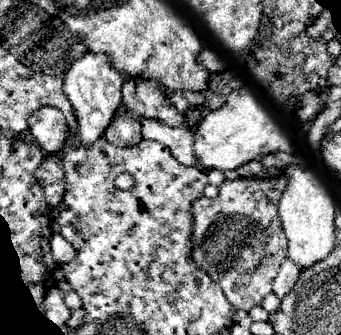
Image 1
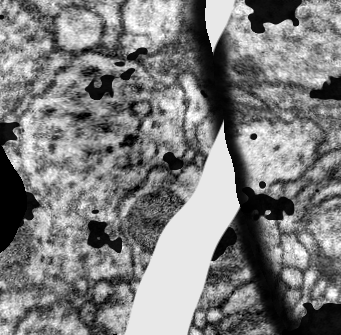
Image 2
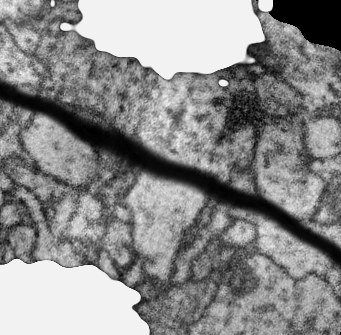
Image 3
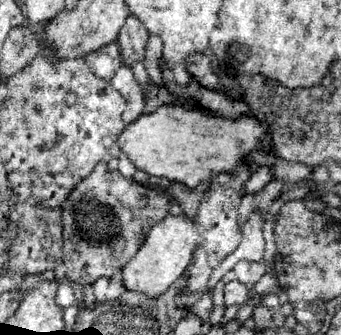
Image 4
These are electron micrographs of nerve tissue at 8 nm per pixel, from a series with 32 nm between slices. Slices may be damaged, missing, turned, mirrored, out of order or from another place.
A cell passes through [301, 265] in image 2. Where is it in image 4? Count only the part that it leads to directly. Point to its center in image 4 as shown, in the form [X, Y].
[251, 249]

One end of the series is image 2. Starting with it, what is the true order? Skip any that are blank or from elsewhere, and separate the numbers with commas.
2, 1, 4, 3

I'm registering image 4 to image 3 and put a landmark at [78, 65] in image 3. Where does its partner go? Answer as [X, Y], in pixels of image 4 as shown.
[26, 250]

